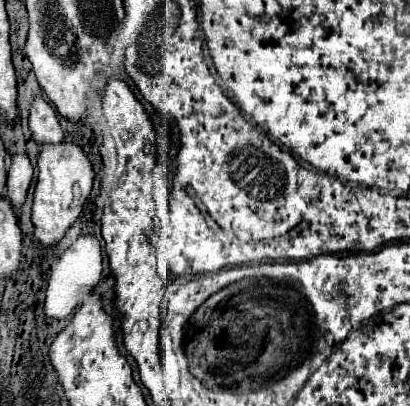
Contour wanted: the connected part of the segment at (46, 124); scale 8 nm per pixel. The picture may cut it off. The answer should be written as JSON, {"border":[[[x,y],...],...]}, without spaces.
{"border":[[[36,96],[32,108],[30,108],[30,132],[32,138],[38,146],[42,144],[60,144],[64,134],[56,116],[56,110],[50,106],[50,102],[42,100],[40,96]]]}

